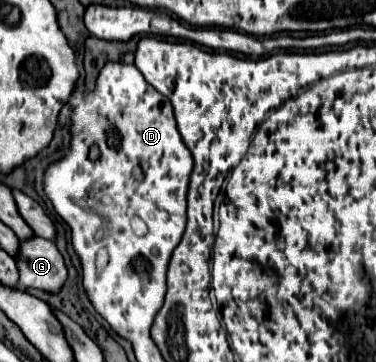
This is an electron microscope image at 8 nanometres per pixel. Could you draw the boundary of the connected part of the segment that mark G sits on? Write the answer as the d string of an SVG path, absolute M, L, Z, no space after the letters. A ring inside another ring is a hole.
M31 238L19 248L21 288L39 288L51 294L61 292L67 282L67 266L57 246L45 238Z

